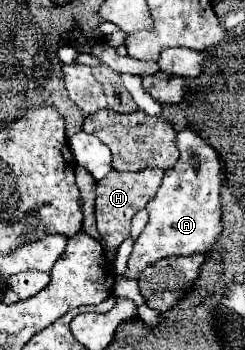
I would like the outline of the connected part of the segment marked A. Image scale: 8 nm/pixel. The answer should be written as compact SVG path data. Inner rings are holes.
M192 131L178 133L178 149L180 159L174 169L164 171L162 185L156 197L146 205L148 223L140 237L134 243L134 249L128 259L126 277L138 279L140 271L162 257L178 255L178 253L206 253L218 239L222 231L222 211L220 211L220 187L222 187L222 171L218 153L202 141L202 137Z

